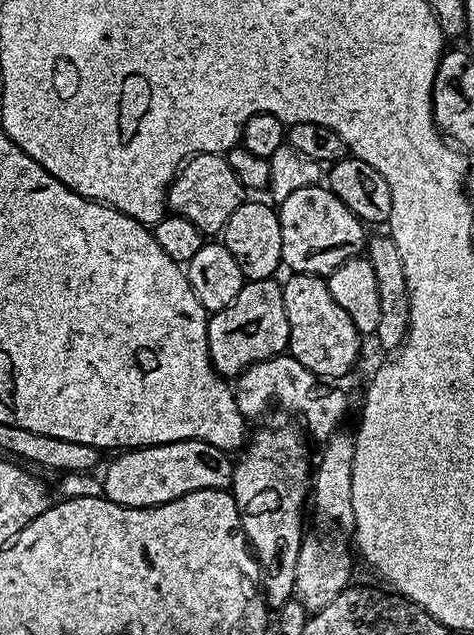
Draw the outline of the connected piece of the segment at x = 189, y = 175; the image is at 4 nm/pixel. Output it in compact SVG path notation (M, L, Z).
M193 154L180 168L168 188L166 206L171 213L181 214L199 228L205 236L216 236L223 231L226 220L246 200L244 185L234 176L227 157L223 154Z

